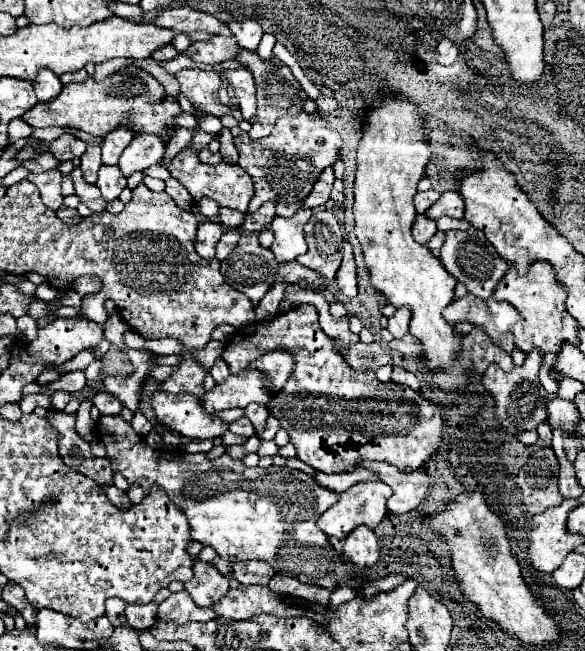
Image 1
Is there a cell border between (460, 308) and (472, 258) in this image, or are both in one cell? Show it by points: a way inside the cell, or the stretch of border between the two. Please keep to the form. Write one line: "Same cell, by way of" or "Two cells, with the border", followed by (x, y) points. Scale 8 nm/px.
Two cells, with the border (468, 294), (471, 294), (472, 296), (477, 297), (478, 300), (483, 301), (493, 296)

